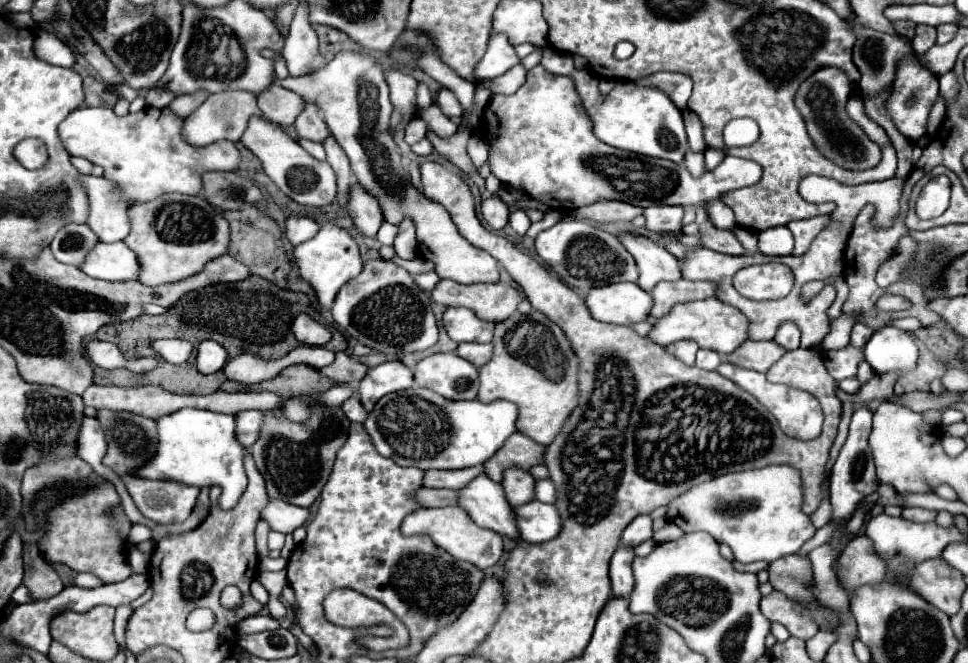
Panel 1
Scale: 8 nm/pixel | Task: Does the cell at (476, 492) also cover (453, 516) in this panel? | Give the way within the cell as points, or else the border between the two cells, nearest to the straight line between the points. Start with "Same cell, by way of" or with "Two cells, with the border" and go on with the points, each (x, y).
Two cells, with the border (457, 504), (469, 514), (469, 517), (472, 517), (472, 520), (477, 525), (490, 529), (506, 539)

